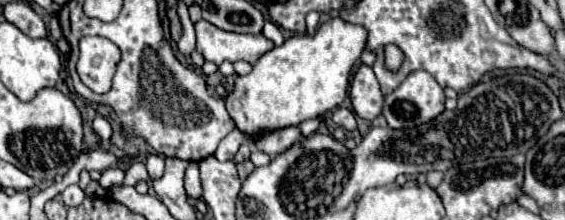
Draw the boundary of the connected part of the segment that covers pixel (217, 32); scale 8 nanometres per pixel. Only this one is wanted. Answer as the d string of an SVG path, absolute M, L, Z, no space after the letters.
M208 21L196 23L196 49L204 55L206 61L214 61L220 65L226 61L248 61L254 65L264 53L268 53L274 45L264 35L240 35L222 31Z

